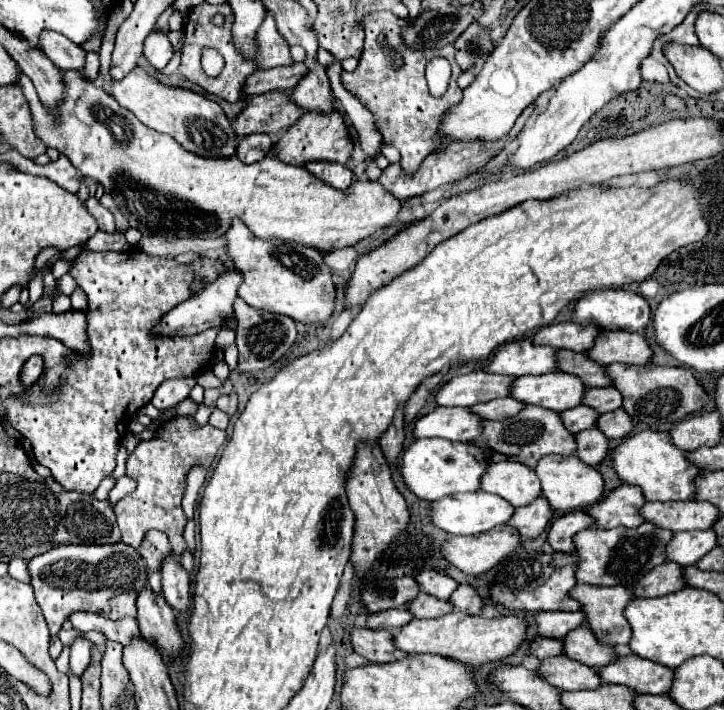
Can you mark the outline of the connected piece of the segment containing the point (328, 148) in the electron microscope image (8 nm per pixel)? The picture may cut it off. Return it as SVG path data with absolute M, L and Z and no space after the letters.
M338 109L330 113L318 115L318 111L310 111L302 115L284 135L282 139L274 145L272 157L278 157L284 163L290 165L306 165L308 161L334 161L334 163L346 163L352 155L352 139L348 133L348 127L344 123L344 117L340 115Z

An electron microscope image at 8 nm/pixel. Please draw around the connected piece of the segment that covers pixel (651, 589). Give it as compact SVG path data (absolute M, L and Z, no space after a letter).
M662 563L660 567L654 567L654 571L648 571L634 587L634 597L662 597L666 593L674 593L686 585L682 585L680 579L682 567L676 563Z

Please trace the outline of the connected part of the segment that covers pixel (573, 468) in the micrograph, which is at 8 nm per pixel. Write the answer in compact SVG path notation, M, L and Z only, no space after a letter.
M546 455L538 461L534 467L540 485L542 485L542 497L548 501L550 509L556 513L566 513L574 509L586 509L594 505L604 495L604 481L602 475L594 467L586 467L576 455Z

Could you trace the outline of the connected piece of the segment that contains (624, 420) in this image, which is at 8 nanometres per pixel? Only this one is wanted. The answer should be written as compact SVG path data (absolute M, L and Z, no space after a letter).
M610 411L598 415L596 427L608 437L608 439L624 439L632 431L632 419L626 415L626 411Z

